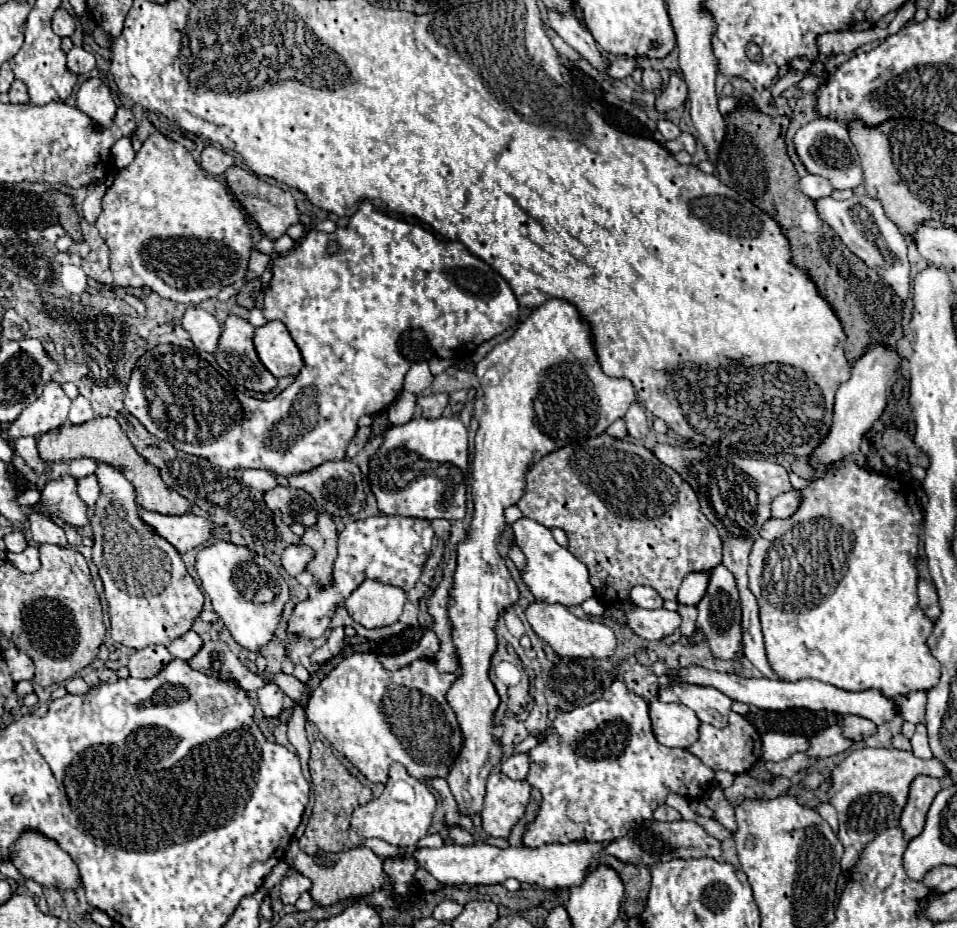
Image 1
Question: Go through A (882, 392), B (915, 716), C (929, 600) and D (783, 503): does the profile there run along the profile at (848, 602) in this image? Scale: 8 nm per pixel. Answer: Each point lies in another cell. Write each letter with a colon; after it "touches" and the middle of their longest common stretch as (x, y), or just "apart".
A: touches (841, 461)
B: touches (910, 692)
C: touches (919, 603)
D: touches (794, 512)

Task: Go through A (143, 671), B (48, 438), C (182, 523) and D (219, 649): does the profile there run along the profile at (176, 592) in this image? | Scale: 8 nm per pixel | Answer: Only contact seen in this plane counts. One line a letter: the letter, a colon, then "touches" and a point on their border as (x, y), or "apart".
A: touches (149, 645)
B: touches (125, 478)
C: touches (157, 533)
D: apart

